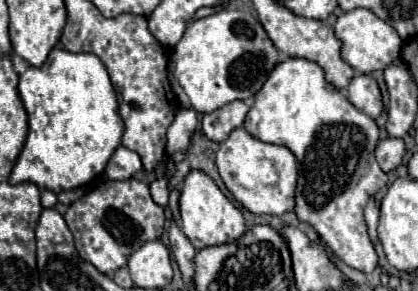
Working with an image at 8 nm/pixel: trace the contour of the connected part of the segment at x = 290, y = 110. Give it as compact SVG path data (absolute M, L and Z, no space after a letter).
M289 57L279 61L269 73L263 87L255 93L253 105L245 117L243 127L259 141L277 143L291 149L299 163L299 181L295 197L295 213L301 221L309 223L319 237L333 249L333 253L349 267L371 273L377 269L377 253L367 233L367 223L363 217L363 207L371 195L375 195L385 183L387 175L375 165L375 145L377 145L377 125L375 121L353 107L345 93L331 87L325 81L323 69L307 59Z

